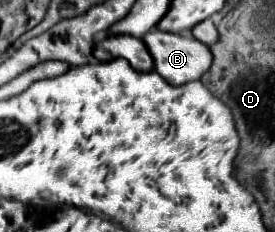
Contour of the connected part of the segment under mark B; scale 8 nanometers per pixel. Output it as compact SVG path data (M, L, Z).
M149 30L143 38L143 44L147 52L153 58L153 70L165 78L171 86L181 86L191 80L199 80L211 66L211 52L205 44L199 44L195 38L189 34L171 34L171 32L161 32L161 30Z

